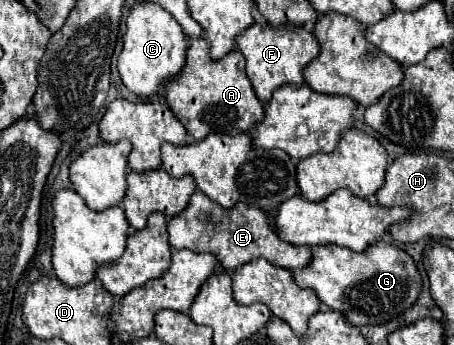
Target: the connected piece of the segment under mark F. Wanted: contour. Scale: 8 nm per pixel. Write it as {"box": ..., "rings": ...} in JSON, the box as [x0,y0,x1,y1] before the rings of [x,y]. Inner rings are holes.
{"box":[238,20,320,102],"rings":[[[262,20],[256,22],[256,26],[250,26],[238,36],[238,50],[246,56],[246,74],[250,76],[250,82],[256,90],[256,96],[262,102],[268,102],[276,88],[284,84],[302,86],[304,84],[304,68],[318,58],[320,44],[312,30],[304,26],[282,26],[272,28],[270,24],[262,26]]]}

